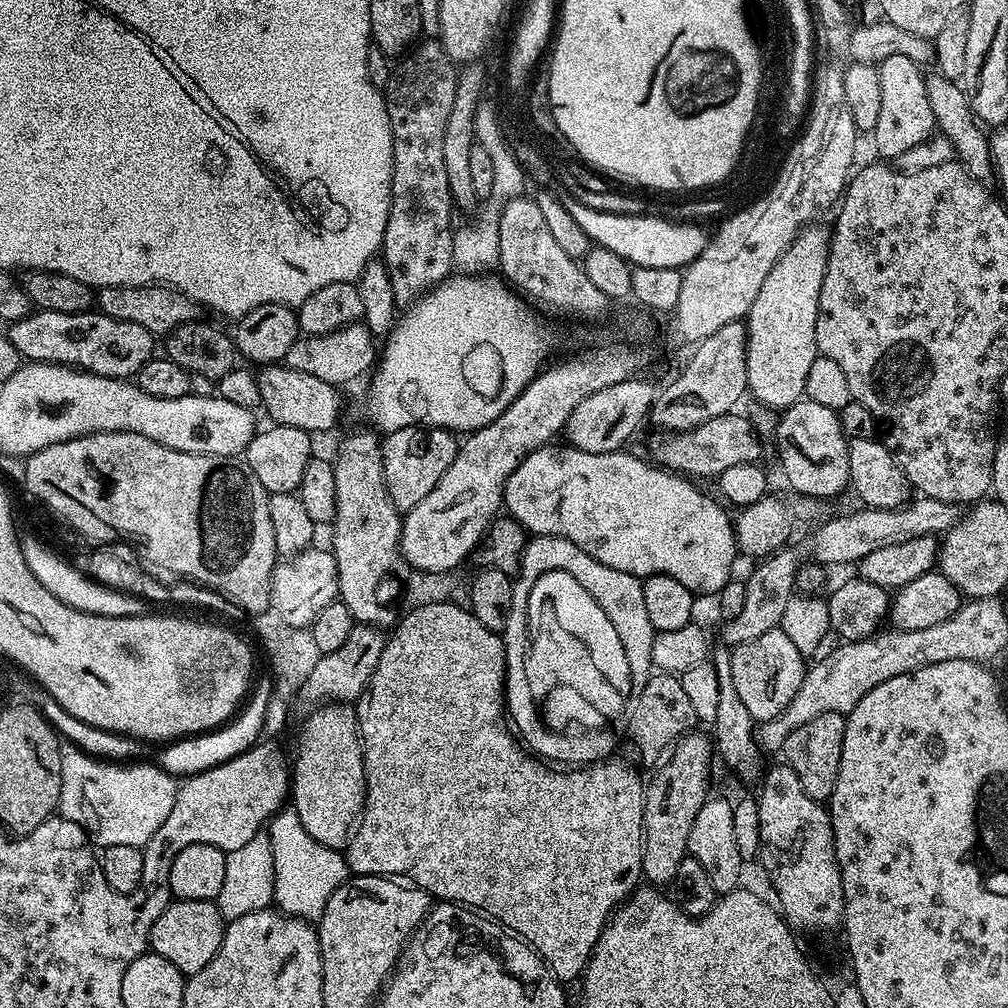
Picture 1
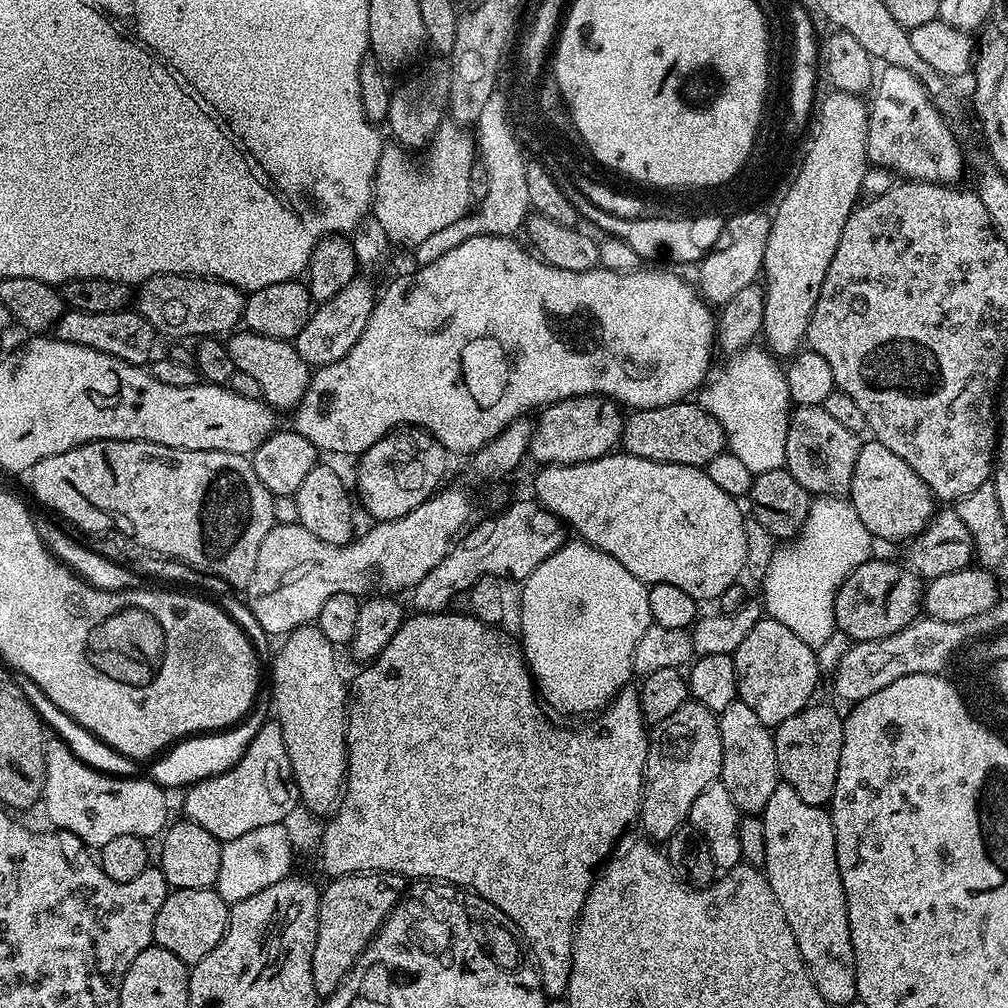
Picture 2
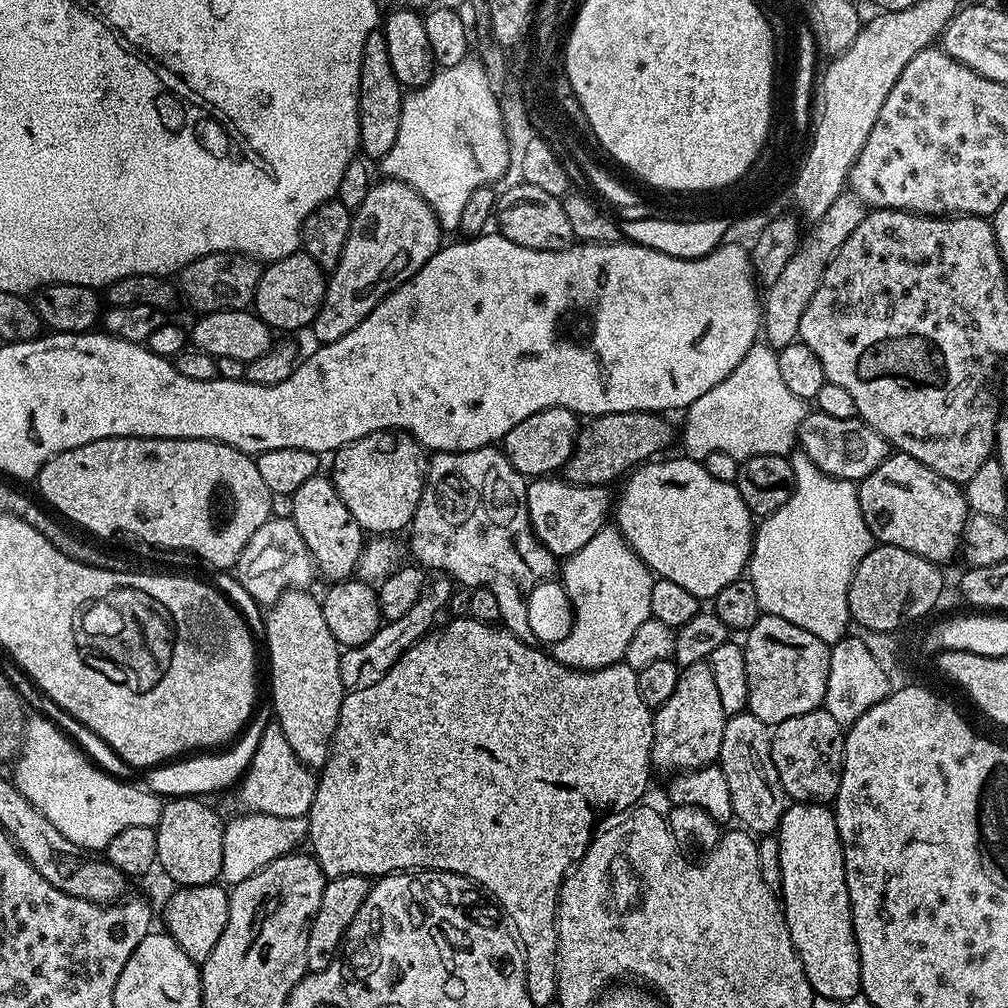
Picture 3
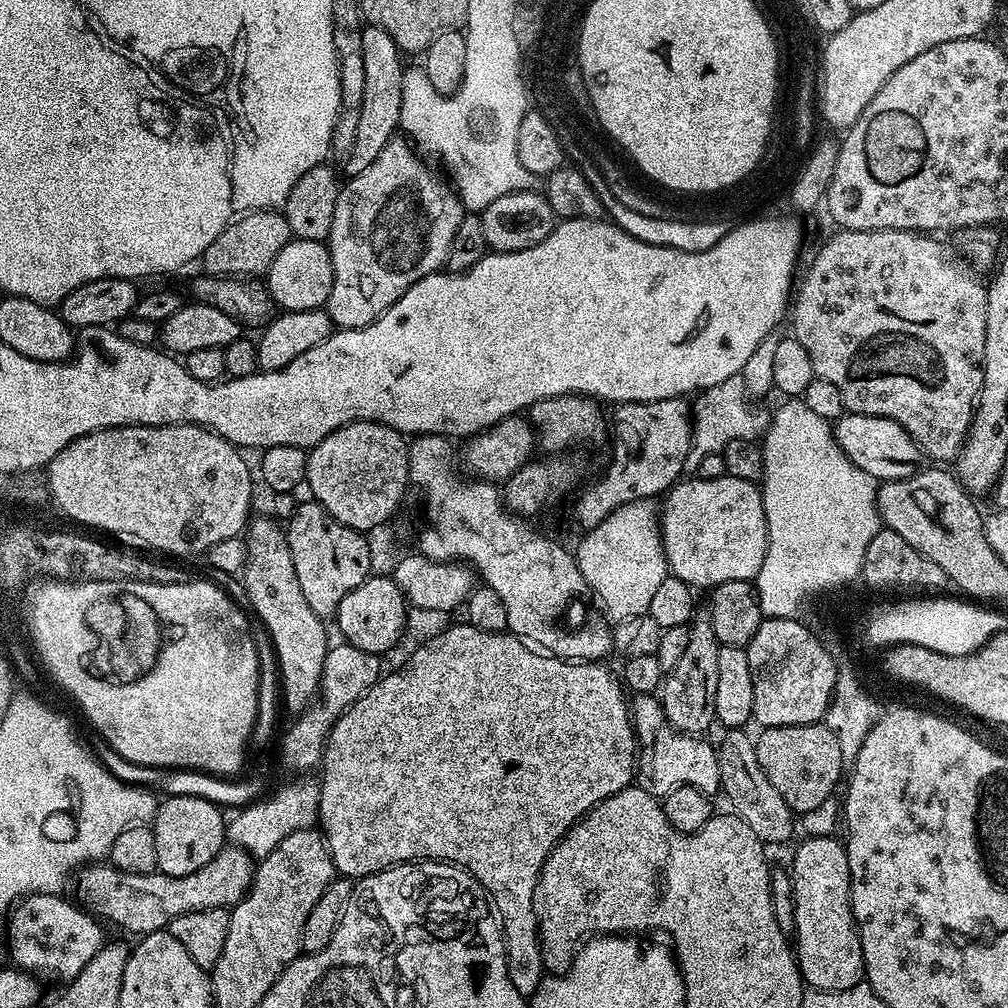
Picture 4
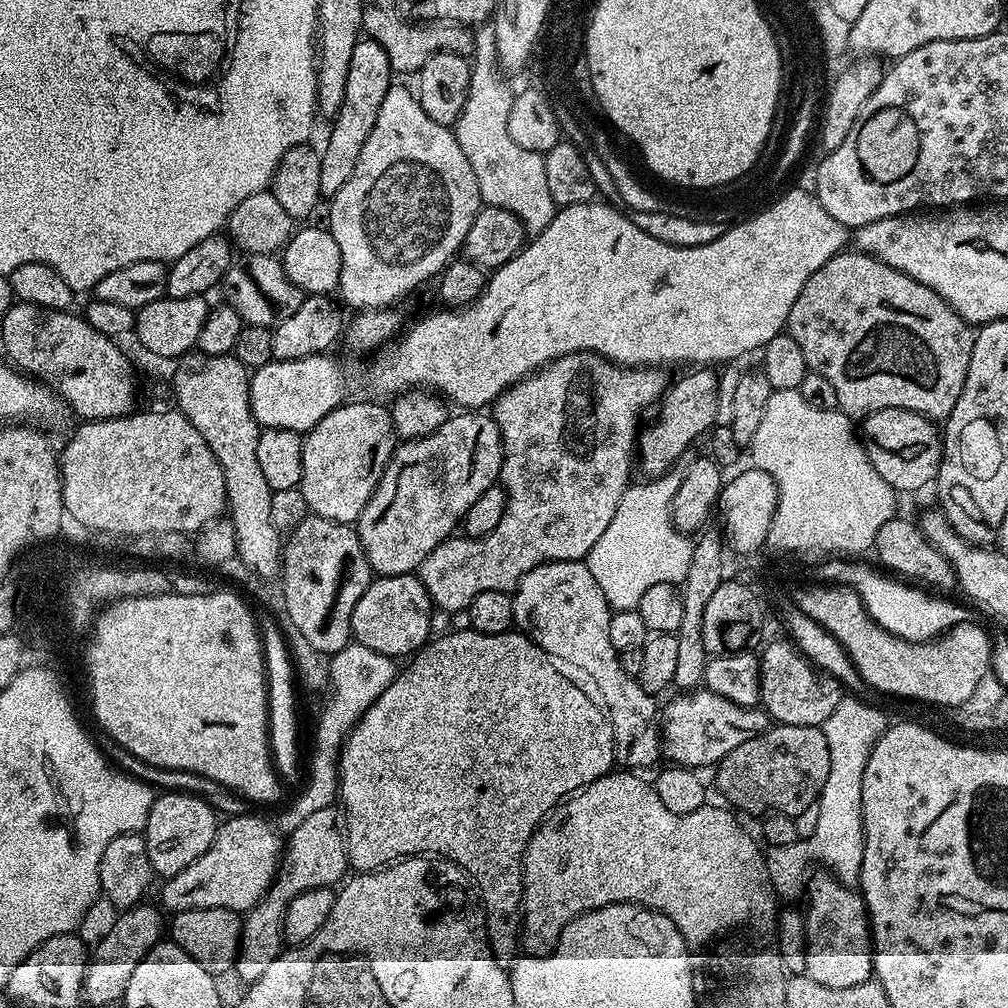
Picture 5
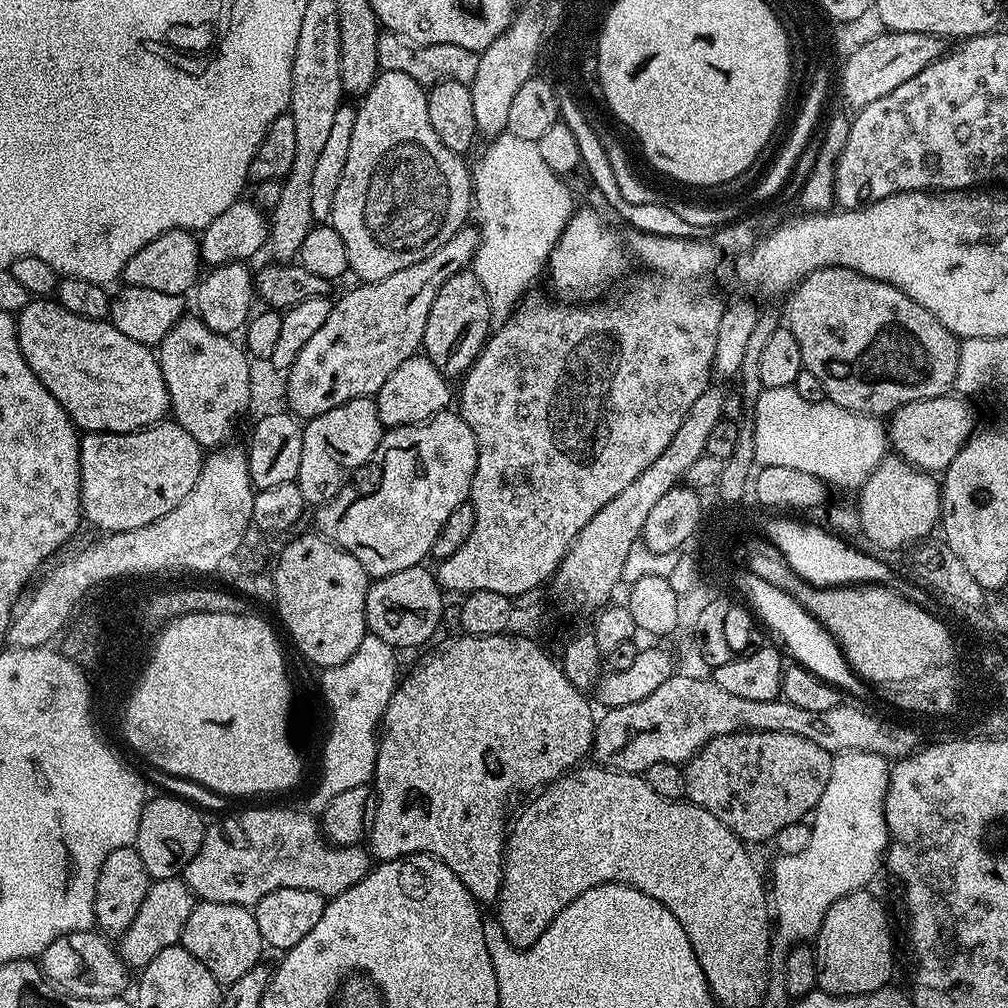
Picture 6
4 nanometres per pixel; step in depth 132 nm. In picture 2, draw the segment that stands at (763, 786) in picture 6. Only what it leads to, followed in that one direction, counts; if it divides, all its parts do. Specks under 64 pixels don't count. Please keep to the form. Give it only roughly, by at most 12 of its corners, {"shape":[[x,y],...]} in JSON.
{"shape":[[809,703],[775,725],[779,779],[824,806],[844,716]]}

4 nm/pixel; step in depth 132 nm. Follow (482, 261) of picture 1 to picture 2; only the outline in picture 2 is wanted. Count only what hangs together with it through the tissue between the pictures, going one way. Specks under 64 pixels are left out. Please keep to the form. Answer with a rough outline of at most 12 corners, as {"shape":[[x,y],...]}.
{"shape":[[492,92],[476,131],[486,198],[415,245],[417,267],[472,237],[511,237],[531,207],[528,160]]}

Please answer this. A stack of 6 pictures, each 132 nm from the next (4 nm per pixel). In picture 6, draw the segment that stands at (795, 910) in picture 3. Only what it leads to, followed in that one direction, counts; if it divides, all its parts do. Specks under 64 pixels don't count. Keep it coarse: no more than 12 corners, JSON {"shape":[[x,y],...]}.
{"shape":[[868,888],[826,910],[816,987],[861,996],[889,987],[892,932]]}

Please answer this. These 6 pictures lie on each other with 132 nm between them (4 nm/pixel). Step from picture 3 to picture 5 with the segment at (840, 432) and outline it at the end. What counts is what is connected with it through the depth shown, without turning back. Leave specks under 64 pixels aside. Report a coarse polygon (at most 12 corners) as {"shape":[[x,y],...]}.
{"shape":[[887,408],[863,417],[874,470],[897,493],[935,481],[941,429]]}

